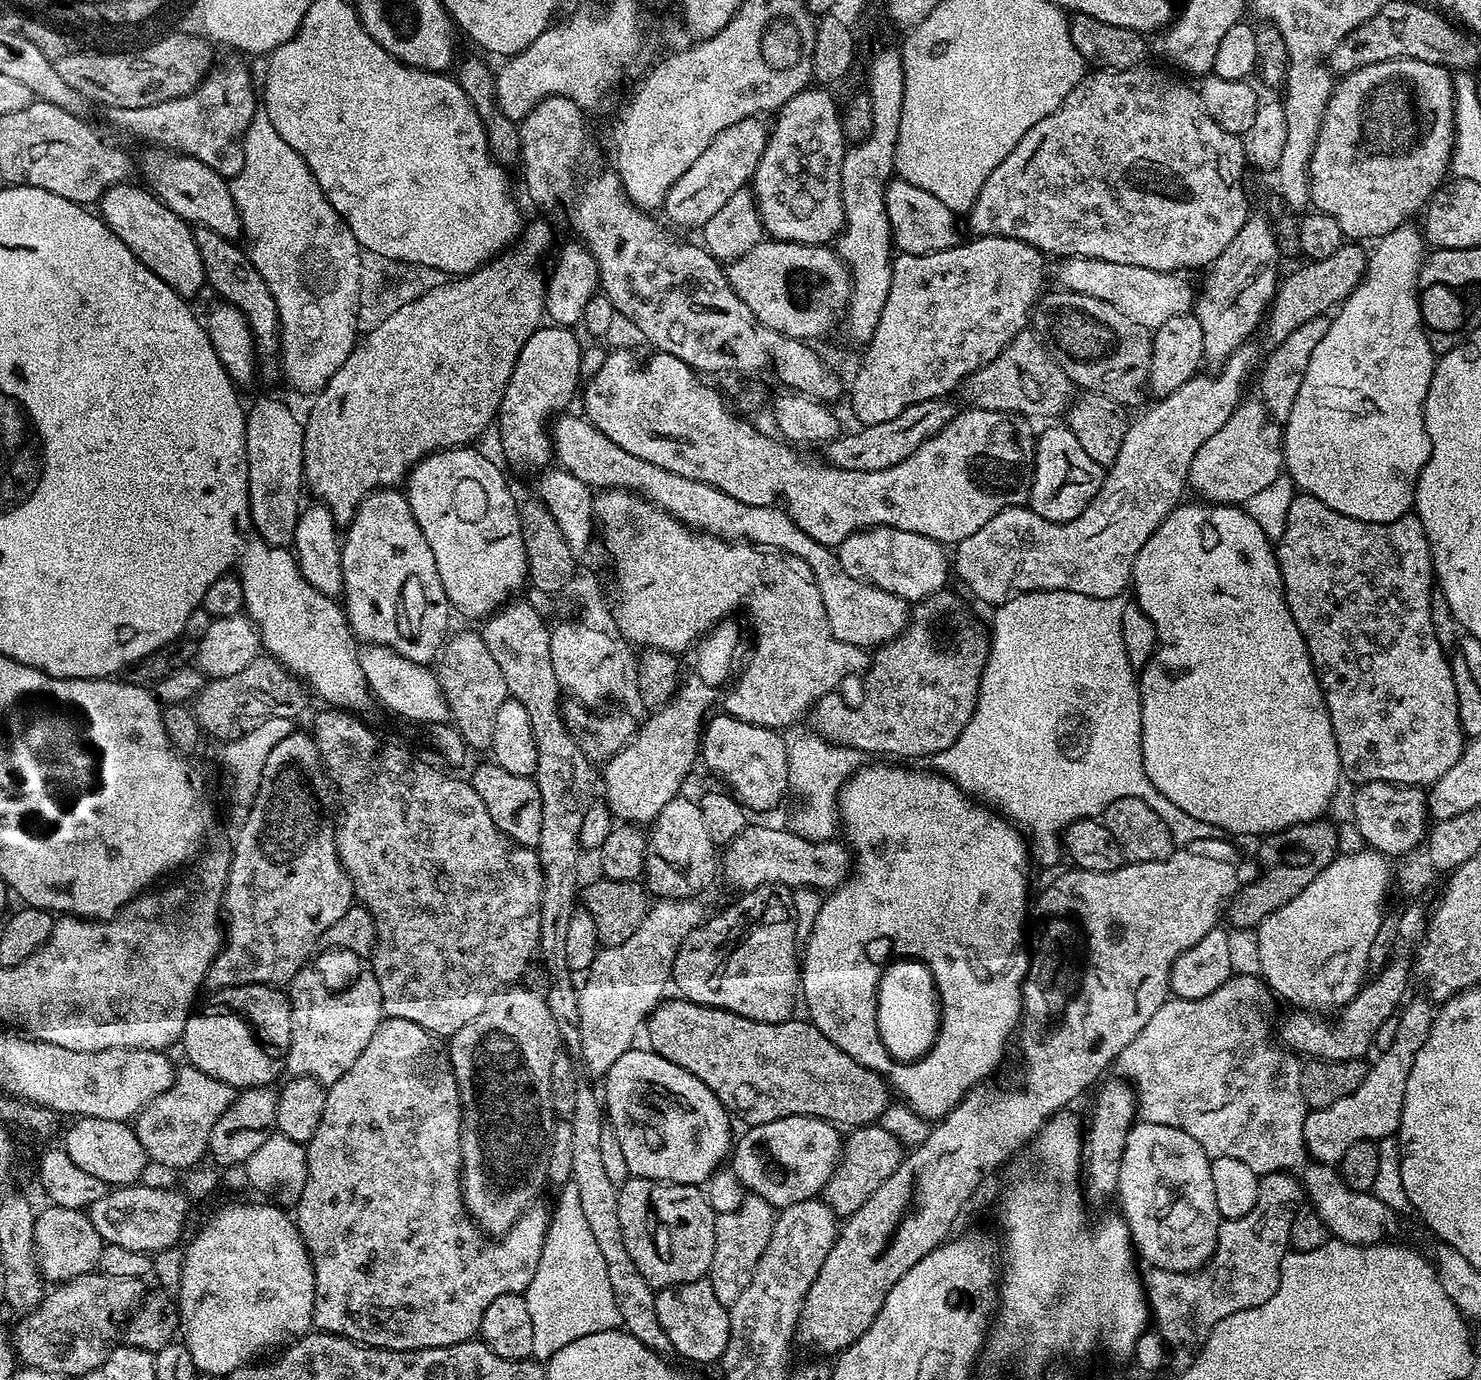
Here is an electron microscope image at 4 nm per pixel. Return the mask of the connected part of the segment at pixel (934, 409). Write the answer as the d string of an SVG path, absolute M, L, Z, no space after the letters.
M941 398L911 404L906 406L906 410L902 410L902 414L898 414L898 418L890 418L890 422L863 425L859 429L861 432L852 432L849 436L841 434L835 440L829 440L823 445L823 459L842 470L873 472L898 466L898 462L910 458L910 454L914 454L914 450L918 450L922 442L939 434L956 417L957 405L952 405L950 401L951 399Z

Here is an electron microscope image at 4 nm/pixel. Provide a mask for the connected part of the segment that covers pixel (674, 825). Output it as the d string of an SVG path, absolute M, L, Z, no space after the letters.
M681 794L666 802L650 825L643 879L649 893L656 898L699 897L699 892L718 876L718 845L710 842L699 803L687 800L686 796Z

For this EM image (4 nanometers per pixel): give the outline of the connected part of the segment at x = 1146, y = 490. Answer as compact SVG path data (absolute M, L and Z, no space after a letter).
M1252 342L1241 345L1240 348L1234 350L1224 363L1219 365L1218 370L1213 376L1204 376L1205 374L1197 374L1192 379L1186 381L1182 386L1178 386L1178 390L1174 390L1174 394L1169 396L1161 396L1155 401L1153 408L1148 408L1140 417L1133 419L1126 430L1126 438L1122 438L1122 450L1118 450L1118 458L1107 469L1104 477L1104 484L1098 490L1098 494L1090 502L1090 506L1086 506L1086 510L1082 510L1082 514L1078 514L1078 518L1074 518L1070 522L1050 522L1046 518L1042 518L1037 512L1032 511L1031 507L1021 506L1018 508L1007 508L1001 512L996 512L994 518L990 518L990 522L986 522L986 526L982 526L982 530L970 534L970 538L966 538L961 544L955 545L956 560L954 556L954 572L960 575L960 580L981 600L984 604L992 604L991 606L999 606L1005 600L1012 599L1013 596L1019 596L1022 592L1049 592L1050 590L1066 590L1074 594L1086 594L1090 598L1114 598L1121 595L1132 583L1132 571L1134 570L1134 562L1138 558L1138 550L1142 550L1142 546L1146 546L1146 538L1150 538L1150 534L1154 534L1154 530L1158 530L1158 526L1169 514L1173 508L1185 499L1184 492L1188 488L1188 471L1190 470L1190 462L1194 462L1194 454L1198 454L1198 446L1202 446L1202 442L1206 442L1206 438L1210 438L1213 434L1225 424L1226 418L1230 418L1232 411L1242 402L1244 390L1244 379L1248 376L1248 371L1257 363L1256 348Z

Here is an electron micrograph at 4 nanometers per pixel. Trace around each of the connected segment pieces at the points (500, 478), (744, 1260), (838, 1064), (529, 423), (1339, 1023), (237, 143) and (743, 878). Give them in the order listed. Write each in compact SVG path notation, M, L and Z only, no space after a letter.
M476 446L431 452L408 473L406 495L422 534L426 534L434 562L438 562L438 578L442 578L446 598L455 611L457 608L464 616L487 618L519 593L516 591L528 580L528 559L522 542L518 500L512 497L507 478L490 457L483 456Z
M755 1194L745 1195L738 1210L717 1215L714 1226L714 1258L706 1279L714 1286L718 1302L730 1306L742 1294L742 1290L746 1290L756 1263L766 1250L777 1215L777 1209L770 1202Z
M683 998L675 999L661 1000L648 1015L647 1047L698 1078L698 1082L705 1084L716 1095L725 1112L737 1121L740 1119L744 1126L765 1124L791 1116L817 1116L831 1124L848 1124L849 1129L854 1129L877 1123L880 1115L888 1109L890 1085L887 1079L854 1062L850 1054L838 1050L838 1046L834 1046L834 1042L830 1042L830 1038L826 1038L826 1034L822 1034L822 1030L815 1028L807 1019L793 1018L767 1024L742 1018L721 1008L695 1004Z
M541 326L536 329L534 334L530 334L530 338L522 346L522 350L518 354L518 362L514 366L514 370L510 374L510 382L506 386L506 390L502 394L502 402L500 403L500 411L498 413L498 425L500 424L500 448L504 451L504 456L513 464L516 468L536 468L535 470L544 470L549 467L550 461L553 459L554 453L552 450L552 438L550 435L549 425L546 423L551 421L553 417L557 414L563 413L564 408L572 400L572 395L577 392L582 384L582 377L580 375L580 354L582 349L582 341L580 342L579 338L575 336L573 329L571 327L561 327L561 326Z
M1399 954L1393 955L1391 957L1391 959L1389 959L1388 963L1385 964L1383 968L1379 969L1379 971L1377 971L1375 973L1376 981L1374 981L1373 984L1371 984L1371 982L1365 983L1363 985L1363 987L1361 987L1360 993L1358 993L1351 1000L1350 1003L1343 1004L1343 1006L1341 1006L1338 1009L1338 1011L1335 1013L1336 1020L1330 1021L1329 1024L1327 1024L1327 1022L1324 1021L1324 1020L1327 1020L1327 1019L1325 1019L1325 1017L1323 1015L1320 1015L1320 1014L1313 1014L1313 1013L1311 1013L1307 1010L1292 1010L1292 1011L1289 1011L1290 1014L1289 1014L1288 1017L1285 1018L1284 1025L1281 1026L1280 1032L1279 1032L1279 1028L1278 1028L1279 1043L1281 1045L1283 1045L1283 1047L1285 1049L1287 1049L1287 1051L1289 1051L1289 1052L1291 1052L1293 1054L1299 1054L1301 1057L1311 1058L1313 1060L1334 1060L1334 1061L1338 1061L1338 1060L1358 1060L1358 1059L1367 1057L1366 1054L1368 1052L1368 1048L1369 1048L1369 1052L1370 1052L1370 1049L1376 1043L1376 1035L1378 1034L1379 1027L1382 1026L1382 1022L1386 1022L1386 1018L1390 1018L1391 1016L1396 1016L1397 1015L1398 1009L1401 1007L1402 1001L1405 999L1404 991L1406 991L1407 988L1408 988L1408 976L1409 976L1409 980L1410 980L1410 975L1411 975L1413 966L1414 966L1413 961L1411 959L1409 959L1409 957L1408 957L1408 960L1407 960L1406 957L1399 956Z
M228 55L232 56L226 57L224 61L221 59L190 94L158 102L158 106L142 106L138 110L111 109L113 126L136 140L145 140L145 145L167 148L168 151L179 152L182 156L198 158L198 162L206 162L206 166L210 166L210 170L214 170L219 176L236 176L238 170L242 170L244 161L244 135L258 110L258 92L252 86L249 65L243 64L239 55Z
M756 822L749 823L748 827L742 830L742 834L738 834L722 848L722 880L724 876L725 882L740 888L741 893L753 892L763 884L784 884L793 890L797 888L835 890L848 879L853 864L854 857L849 845L839 839L807 840L794 834L787 827L771 828L768 824L756 824Z

